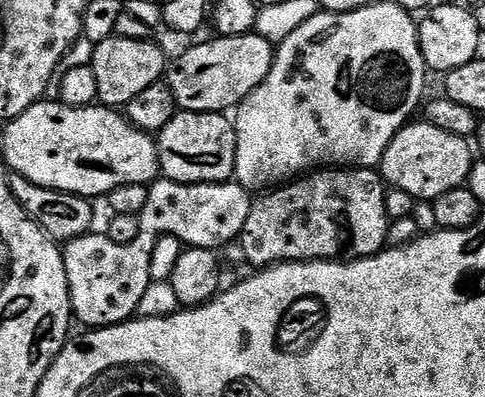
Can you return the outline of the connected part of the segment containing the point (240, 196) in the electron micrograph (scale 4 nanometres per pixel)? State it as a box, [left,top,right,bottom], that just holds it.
[62,179,252,330]

